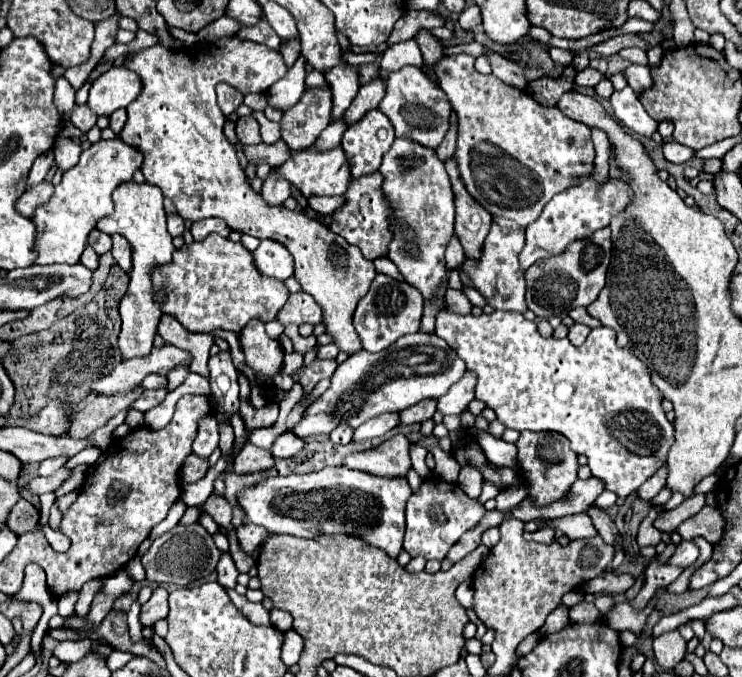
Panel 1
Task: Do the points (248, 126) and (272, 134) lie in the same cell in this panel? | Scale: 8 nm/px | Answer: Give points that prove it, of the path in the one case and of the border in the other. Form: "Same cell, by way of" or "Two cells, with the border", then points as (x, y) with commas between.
Two cells, with the border (251, 116), (254, 117), (259, 123), (262, 142)

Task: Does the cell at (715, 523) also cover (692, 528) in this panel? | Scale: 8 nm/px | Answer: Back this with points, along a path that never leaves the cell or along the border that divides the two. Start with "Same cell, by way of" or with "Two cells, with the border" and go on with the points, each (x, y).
Same cell, by way of (704, 521)

